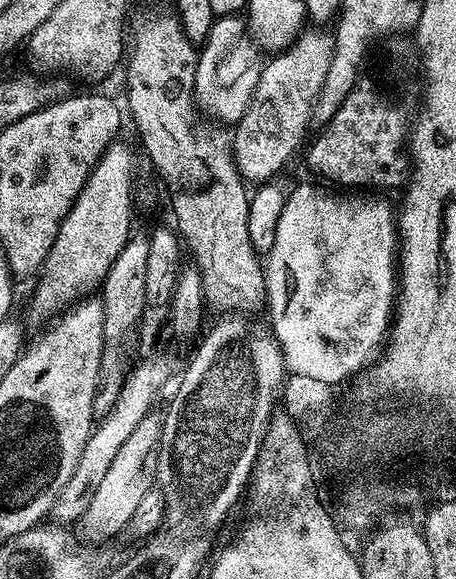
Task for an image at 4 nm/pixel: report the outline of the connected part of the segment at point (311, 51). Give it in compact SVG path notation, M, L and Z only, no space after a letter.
M305 30L297 36L289 48L283 52L277 52L271 57L272 60L260 69L258 86L254 86L252 97L248 103L246 114L235 124L236 137L230 140L232 155L236 158L236 168L240 171L245 181L268 182L284 168L284 163L292 156L292 151L299 146L304 138L304 131L310 128L312 119L312 102L316 99L322 82L325 81L326 72L329 69L332 47L328 38L324 38L316 30Z

